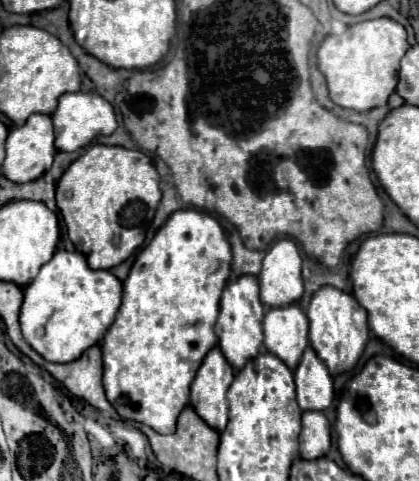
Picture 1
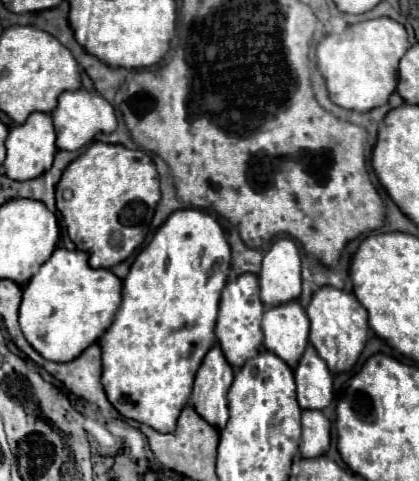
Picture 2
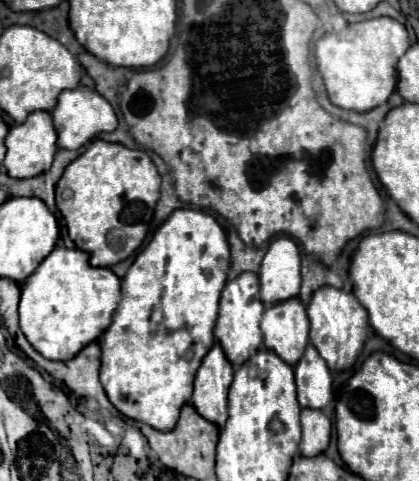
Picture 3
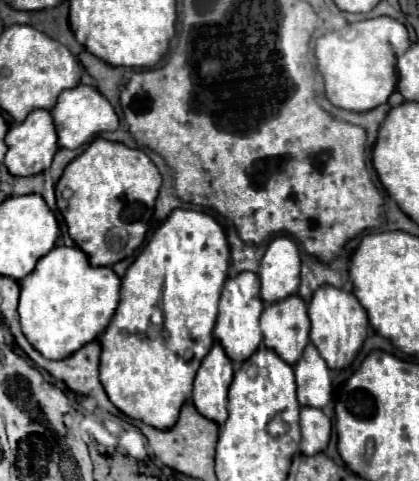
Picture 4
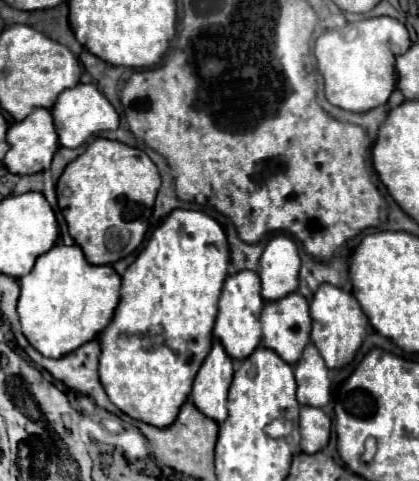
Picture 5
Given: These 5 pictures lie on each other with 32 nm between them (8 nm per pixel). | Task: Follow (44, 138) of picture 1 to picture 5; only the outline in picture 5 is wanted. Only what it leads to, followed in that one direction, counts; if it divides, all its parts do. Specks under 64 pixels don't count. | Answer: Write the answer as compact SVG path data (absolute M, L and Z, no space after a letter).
M36 108L22 122L14 122L8 128L6 140L10 144L10 150L4 156L4 166L14 174L34 174L34 172L48 170L59 148L52 114L46 108Z

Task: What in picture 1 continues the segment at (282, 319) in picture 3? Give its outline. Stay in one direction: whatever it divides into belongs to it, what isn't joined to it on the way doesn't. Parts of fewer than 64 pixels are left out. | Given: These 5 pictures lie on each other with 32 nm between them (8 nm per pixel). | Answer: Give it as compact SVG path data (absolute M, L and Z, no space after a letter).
M298 304L270 308L262 320L264 346L280 356L290 370L296 370L304 348L308 346L308 318Z

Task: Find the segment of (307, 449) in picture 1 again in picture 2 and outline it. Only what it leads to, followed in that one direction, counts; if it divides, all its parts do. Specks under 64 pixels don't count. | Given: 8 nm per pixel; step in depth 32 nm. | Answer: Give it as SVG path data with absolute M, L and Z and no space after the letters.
M302 410L300 454L304 458L322 456L330 446L330 420L316 410Z

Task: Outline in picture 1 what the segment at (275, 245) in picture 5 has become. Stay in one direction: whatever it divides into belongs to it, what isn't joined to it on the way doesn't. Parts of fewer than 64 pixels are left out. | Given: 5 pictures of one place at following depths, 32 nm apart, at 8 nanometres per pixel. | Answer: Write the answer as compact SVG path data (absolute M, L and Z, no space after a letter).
M288 238L274 242L264 256L262 272L258 274L262 304L276 308L276 304L298 302L304 292L300 270L302 258L298 246Z

